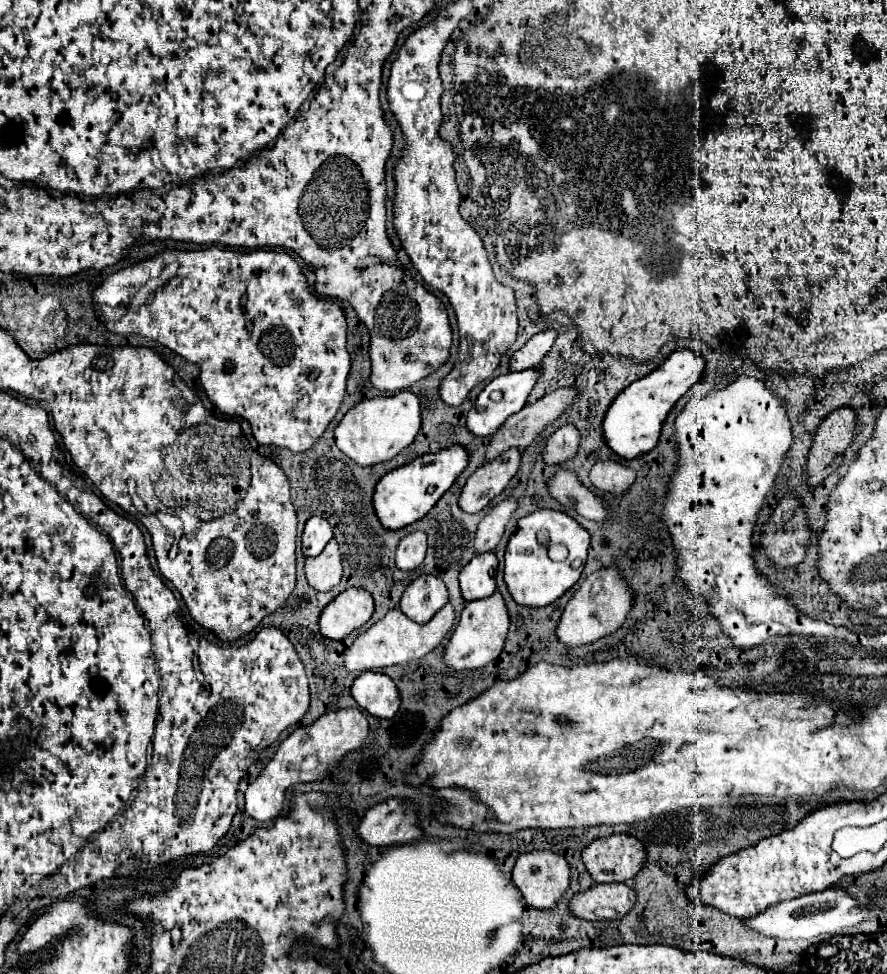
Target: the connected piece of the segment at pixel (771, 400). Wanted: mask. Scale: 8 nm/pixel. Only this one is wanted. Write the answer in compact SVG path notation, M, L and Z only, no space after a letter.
M738 376L722 390L692 398L676 418L674 434L678 446L678 464L668 482L662 518L678 552L676 576L694 598L704 598L708 602L708 612L720 622L720 628L732 640L732 646L746 652L764 646L770 638L780 636L820 638L820 642L842 640L850 646L856 646L856 640L852 642L856 636L846 628L830 626L826 622L798 614L796 608L784 596L776 594L776 588L754 568L754 522L764 506L768 492L774 486L774 478L784 462L784 454L792 444L792 426L786 420L784 402L774 396L760 380L752 376Z

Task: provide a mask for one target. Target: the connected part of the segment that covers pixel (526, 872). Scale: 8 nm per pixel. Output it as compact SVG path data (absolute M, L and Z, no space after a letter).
M550 850L520 854L512 880L534 908L552 908L570 884L568 862Z

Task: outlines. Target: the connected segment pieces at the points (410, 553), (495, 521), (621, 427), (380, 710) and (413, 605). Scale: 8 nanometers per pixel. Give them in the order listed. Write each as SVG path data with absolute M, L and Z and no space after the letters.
M412 532L400 540L396 548L396 568L398 570L414 570L424 562L426 556L426 534Z
M508 498L504 502L500 502L498 506L494 506L486 516L484 520L478 524L478 532L476 532L476 540L474 540L474 550L476 554L484 554L484 552L494 552L502 534L504 534L504 528L512 516L512 512L516 510L516 500L514 498Z
M684 348L672 352L670 358L652 374L626 386L610 404L602 422L602 436L606 446L624 460L632 460L640 454L650 452L658 442L662 422L666 420L674 402L678 402L702 378L702 374L704 374L704 358Z
M364 672L350 686L356 704L376 718L392 718L400 708L396 684L380 672Z
M418 576L402 594L400 610L414 622L426 624L448 602L448 590L436 576Z

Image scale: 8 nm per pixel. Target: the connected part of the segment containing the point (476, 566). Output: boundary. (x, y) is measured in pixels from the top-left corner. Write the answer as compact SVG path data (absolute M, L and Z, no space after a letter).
M494 554L488 556L474 556L460 572L460 590L466 602L482 600L492 596L496 590L494 576L496 576L498 560Z

